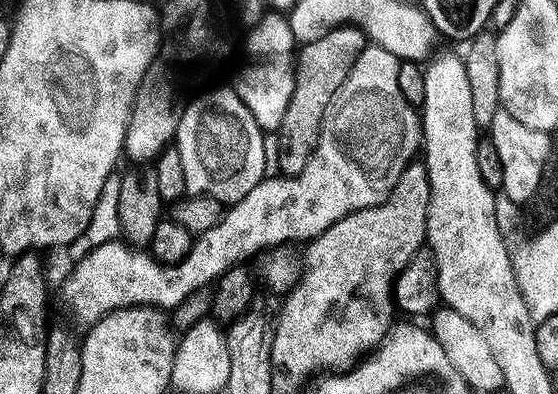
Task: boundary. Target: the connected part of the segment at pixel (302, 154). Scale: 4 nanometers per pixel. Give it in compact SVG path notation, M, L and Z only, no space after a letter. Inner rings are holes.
M344 24L299 49L294 60L296 66L294 94L290 94L286 115L275 131L278 138L278 166L283 175L297 176L314 154L319 135L322 134L326 108L338 88L342 86L343 80L350 74L351 68L361 63L363 56L360 55L364 52L364 43L366 43L364 31Z

